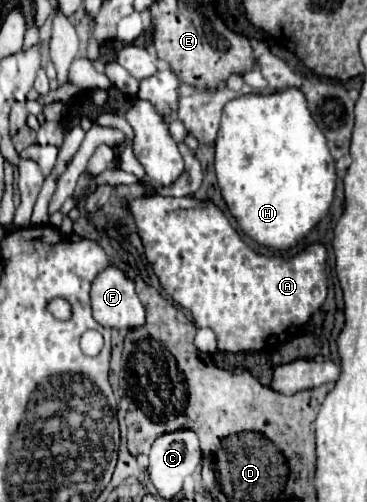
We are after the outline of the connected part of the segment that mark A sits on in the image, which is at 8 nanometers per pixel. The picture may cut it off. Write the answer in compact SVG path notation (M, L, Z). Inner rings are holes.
M146 196L132 202L132 214L145 256L152 264L162 288L192 312L196 326L212 328L218 350L222 352L256 352L264 350L270 338L284 334L288 328L304 326L310 316L324 304L328 294L326 248L320 242L306 246L290 258L264 256L254 252L232 228L226 214L212 200L196 200L194 196Z

